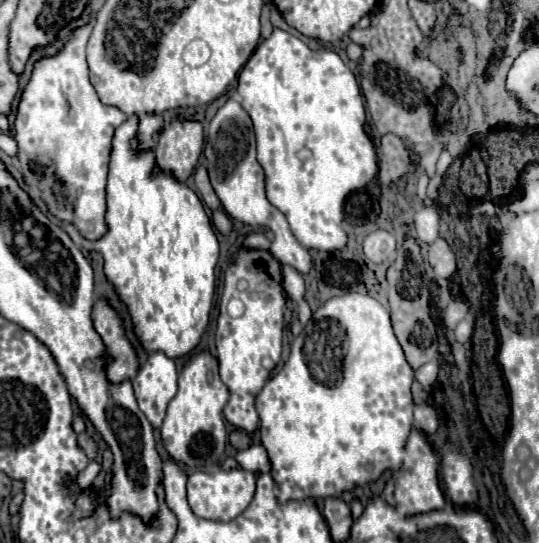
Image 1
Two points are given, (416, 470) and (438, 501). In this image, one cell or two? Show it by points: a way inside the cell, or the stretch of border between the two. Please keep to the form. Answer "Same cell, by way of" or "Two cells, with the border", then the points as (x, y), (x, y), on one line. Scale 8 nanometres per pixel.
Same cell, by way of (423, 478)

